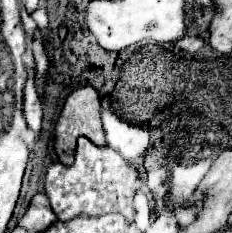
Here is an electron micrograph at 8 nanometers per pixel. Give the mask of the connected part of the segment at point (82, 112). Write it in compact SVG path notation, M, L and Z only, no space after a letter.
M92 86L78 88L64 100L54 130L54 152L62 164L72 164L76 136L86 136L94 144L106 144L100 110L100 96Z

